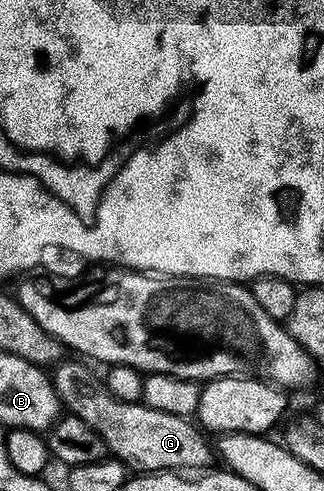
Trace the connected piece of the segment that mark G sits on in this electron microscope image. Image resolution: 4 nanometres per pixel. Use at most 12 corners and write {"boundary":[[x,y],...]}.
{"boundary":[[55,364],[57,397],[136,473],[196,473],[213,444],[191,418],[114,397]]}

